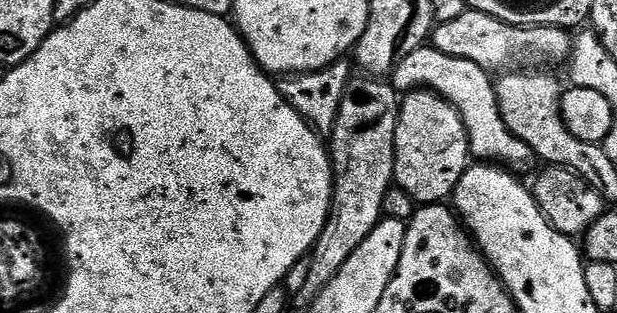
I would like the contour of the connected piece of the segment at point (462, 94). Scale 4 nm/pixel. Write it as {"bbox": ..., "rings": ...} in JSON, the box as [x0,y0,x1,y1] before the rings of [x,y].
{"bbox":[389,45,536,173],"rings":[[[424,45],[419,47],[409,57],[405,57],[392,70],[389,82],[396,91],[406,93],[416,89],[430,89],[442,99],[447,99],[459,110],[459,115],[463,118],[463,124],[467,130],[467,144],[471,147],[472,156],[479,161],[490,161],[495,165],[502,165],[515,173],[524,173],[531,167],[531,163],[536,162],[535,154],[511,132],[505,125],[505,121],[499,112],[499,106],[495,100],[495,83],[492,76],[481,65],[473,65],[473,61],[465,61],[461,57],[449,57],[441,53],[434,45]]]}

